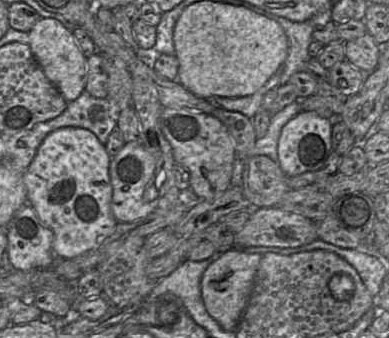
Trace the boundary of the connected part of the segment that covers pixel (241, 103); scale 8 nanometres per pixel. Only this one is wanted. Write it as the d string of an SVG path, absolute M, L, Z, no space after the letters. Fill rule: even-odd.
M283 66L280 67L268 82L262 86L256 93L239 98L224 98L224 97L210 97L203 98L214 104L220 106L227 111L238 112L249 119L253 119L257 112L262 109L262 102L265 95L272 89L277 89L283 73Z

